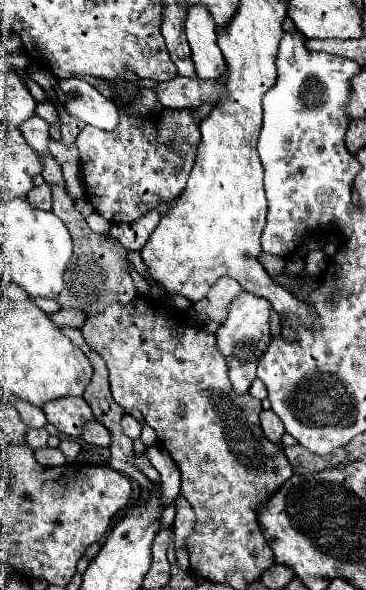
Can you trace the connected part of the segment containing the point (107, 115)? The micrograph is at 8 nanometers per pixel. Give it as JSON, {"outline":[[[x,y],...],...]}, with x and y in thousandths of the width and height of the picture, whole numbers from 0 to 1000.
{"outline":[[[213,132],[164,136],[164,149],[180,159],[175,183],[186,193],[273,220],[317,220],[328,207],[328,186],[311,169],[284,166],[257,146]]]}

